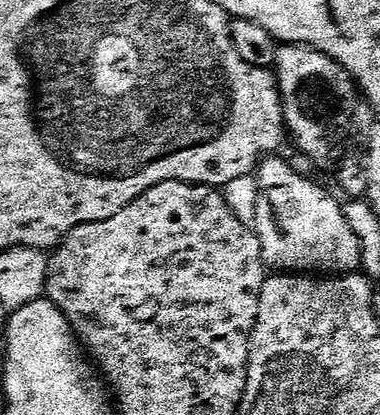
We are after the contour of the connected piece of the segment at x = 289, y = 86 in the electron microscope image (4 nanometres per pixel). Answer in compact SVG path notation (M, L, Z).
M286 43L277 46L276 65L274 68L276 84L280 90L280 104L284 114L284 130L295 150L308 160L313 168L320 171L335 172L344 157L351 129L351 118L358 102L358 88L352 81L346 68L313 47L301 47L299 43Z

